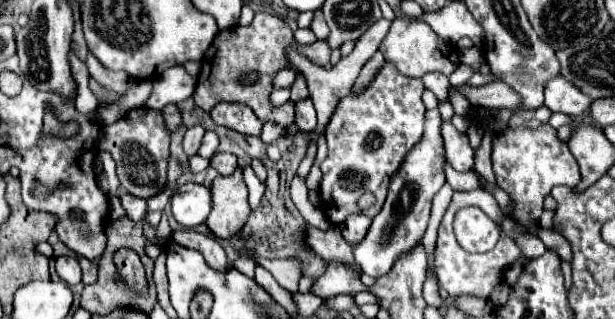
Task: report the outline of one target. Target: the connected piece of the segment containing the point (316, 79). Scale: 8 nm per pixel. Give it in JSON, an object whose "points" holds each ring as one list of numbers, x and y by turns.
{"points":[[385,18,377,20,375,24,371,24,371,28,367,28,365,34,357,40,355,50,353,50,347,58,339,60,339,64,337,64,335,68,331,68,331,70,325,70,325,68,321,68,321,66,317,66,317,64,311,64,311,60,309,60,307,56,303,56,301,52,297,52,295,48,287,48,287,50,285,50,287,60,289,60,297,70,301,70,301,72,305,74,307,84,309,84,309,98,313,100,315,110,317,110,317,126,315,126,315,130,307,132,307,144,319,140,319,136,323,134,327,122,331,120,331,116,333,116,333,112,335,112,339,100,351,92,351,86,355,84,355,80,357,80,357,76,359,76,363,64,365,64,365,62,367,62,367,60,377,52,379,44,383,42,383,38,385,38,387,32,389,32,389,20,385,20]]}

